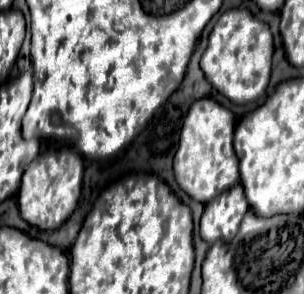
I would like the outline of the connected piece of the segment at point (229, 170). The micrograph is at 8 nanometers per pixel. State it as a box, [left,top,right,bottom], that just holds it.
[173,98,239,204]

